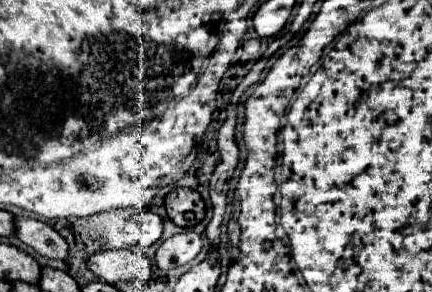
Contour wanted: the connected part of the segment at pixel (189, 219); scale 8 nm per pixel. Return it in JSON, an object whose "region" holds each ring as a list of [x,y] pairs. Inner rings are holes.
{"region":[[[174,188],[164,200],[170,220],[178,226],[196,226],[206,216],[202,196],[192,188]]]}

